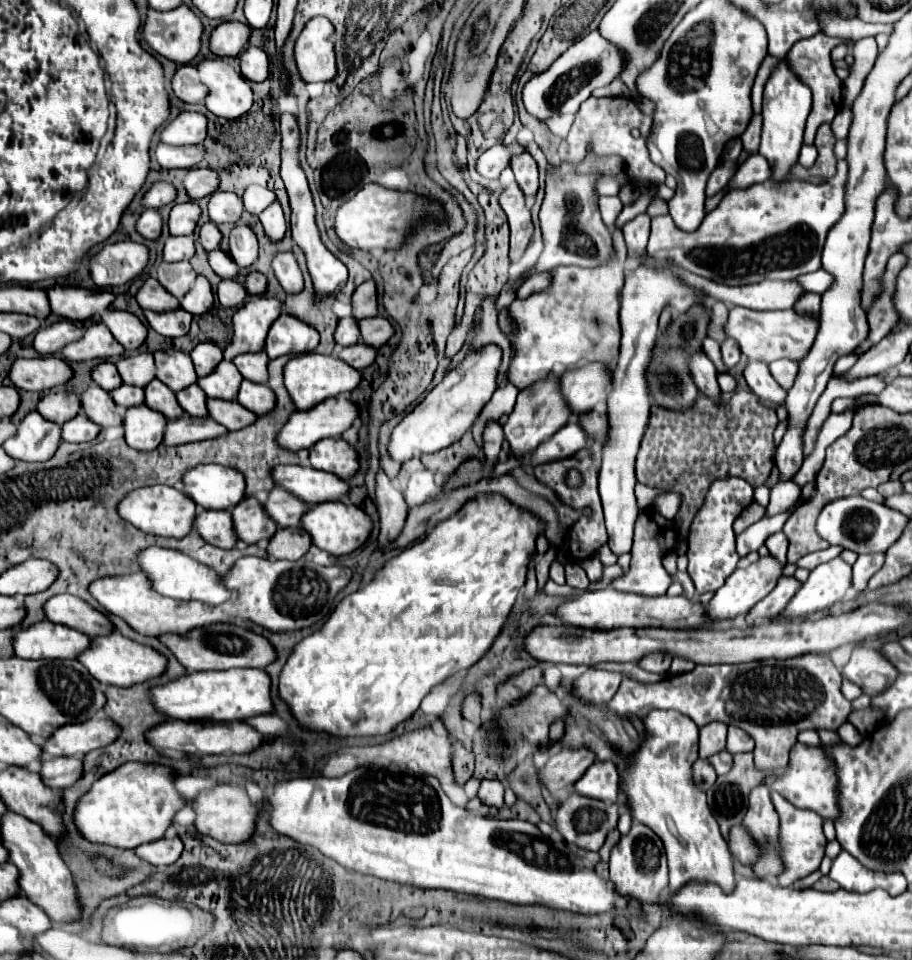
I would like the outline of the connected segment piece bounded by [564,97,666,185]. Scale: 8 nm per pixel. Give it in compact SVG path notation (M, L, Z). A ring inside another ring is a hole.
M590 97L580 105L580 111L576 115L576 121L568 133L568 155L566 155L566 163L580 163L586 159L588 149L586 145L590 143L592 153L598 157L604 155L618 155L624 159L624 173L628 175L630 183L634 185L660 185L664 183L666 173L652 163L650 155L648 155L648 147L646 147L646 139L648 133L652 131L652 115L646 115L640 111L640 107L628 99L628 97ZM638 127L640 129L640 137L634 139L630 135L630 131Z

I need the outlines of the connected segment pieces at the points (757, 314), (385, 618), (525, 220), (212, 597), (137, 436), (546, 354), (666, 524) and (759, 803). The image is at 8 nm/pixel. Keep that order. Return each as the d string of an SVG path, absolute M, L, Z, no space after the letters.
M732 307L728 321L724 325L724 333L728 339L734 339L748 361L764 361L772 363L774 359L804 359L812 347L814 335L818 331L818 323L810 323L810 319L802 319L802 315L794 315L792 309L786 311L754 311L746 307Z
M484 495L480 499L474 499L466 503L454 517L440 521L424 539L416 541L414 545L406 547L400 555L386 561L374 575L372 583L368 583L364 589L358 589L356 593L344 597L338 607L332 611L328 621L316 629L312 635L304 637L300 643L294 645L278 683L278 695L282 701L290 705L292 717L298 721L300 729L314 731L314 733L326 733L334 737L376 737L376 735L388 735L392 733L400 723L410 719L414 711L420 707L422 699L432 691L432 687L444 683L448 677L456 675L462 669L470 669L476 665L484 653L492 647L494 639L504 627L506 617L512 611L512 605L518 597L518 591L522 589L526 581L526 565L530 561L530 555L534 553L536 535L544 531L544 523L538 521L534 515L518 509L510 501L506 501L502 495Z
M512 181L498 197L498 203L502 207L502 211L508 217L508 225L510 225L510 259L518 261L532 237L532 219L530 219L530 209L524 205L524 193L522 189L516 185L516 181Z
M156 545L146 547L138 553L136 561L138 561L140 571L146 573L150 587L164 597L172 597L180 601L200 601L206 605L220 605L220 603L234 599L234 595L230 595L234 591L230 591L222 583L222 575L218 575L210 565L198 563L196 559L188 557L186 553L178 549L166 549L166 547L156 547Z
M134 405L124 415L124 439L132 449L152 451L162 443L166 417L146 405Z
M614 231L614 247L618 255L614 255L614 263L606 267L596 267L594 271L582 267L554 267L550 269L550 285L538 293L532 293L528 299L514 299L508 307L510 321L514 325L512 333L506 335L512 343L514 355L508 369L508 383L512 383L518 391L530 387L538 379L546 379L556 369L574 369L580 361L600 361L606 367L612 367L618 349L620 349L620 289L624 287L624 259L626 259L626 243L622 231Z
M644 509L644 513L638 517L638 521L635 523L629 571L623 577L614 579L612 587L625 592L646 595L646 597L666 595L668 587L672 585L672 575L662 567L662 557L674 549L674 543L678 537L679 532L674 521L668 521L668 519L660 517L658 513Z
M766 785L754 787L750 791L750 807L742 823L752 835L756 835L754 839L760 847L760 859L754 863L758 879L774 879L782 869L778 859L778 815Z

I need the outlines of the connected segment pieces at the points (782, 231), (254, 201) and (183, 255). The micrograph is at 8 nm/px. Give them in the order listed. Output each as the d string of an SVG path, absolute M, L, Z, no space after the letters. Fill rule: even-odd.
M842 159L838 161L836 175L828 179L824 185L812 185L798 179L786 183L768 179L764 183L756 183L744 189L732 189L724 195L718 207L704 217L702 225L694 233L678 231L670 215L658 215L652 219L652 231L646 245L646 255L650 255L656 261L670 257L682 269L724 285L748 285L766 279L774 281L796 279L798 275L812 273L822 267L820 253L824 247L826 233L846 213L846 183L848 183L848 163L846 159Z
M250 185L246 187L244 195L242 195L242 203L244 203L244 209L252 215L258 215L264 207L270 205L270 201L274 201L276 195L272 191L268 191L266 187L260 187L260 185Z
M168 237L162 249L164 261L184 261L194 255L194 239L192 237Z

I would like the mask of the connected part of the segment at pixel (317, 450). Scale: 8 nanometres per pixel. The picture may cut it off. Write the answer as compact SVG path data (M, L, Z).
M322 439L310 447L310 465L320 471L350 479L358 469L356 451L342 439Z

